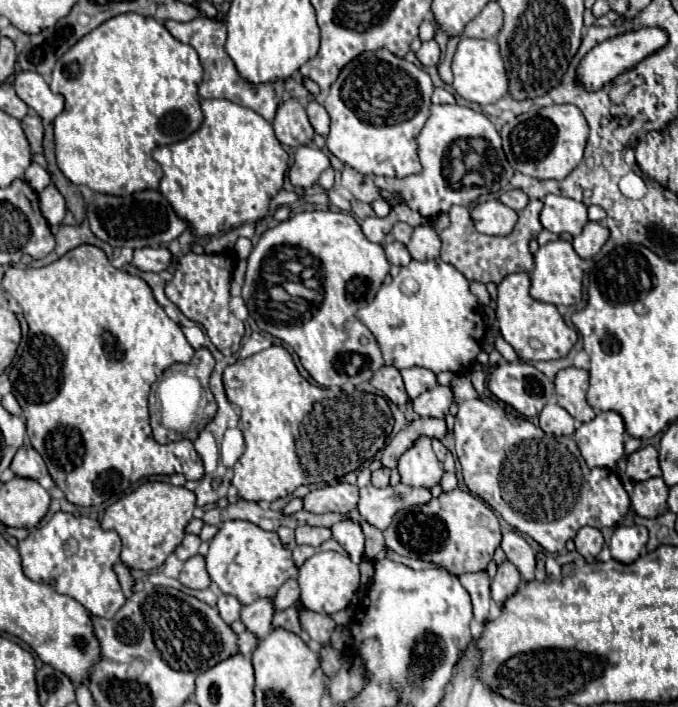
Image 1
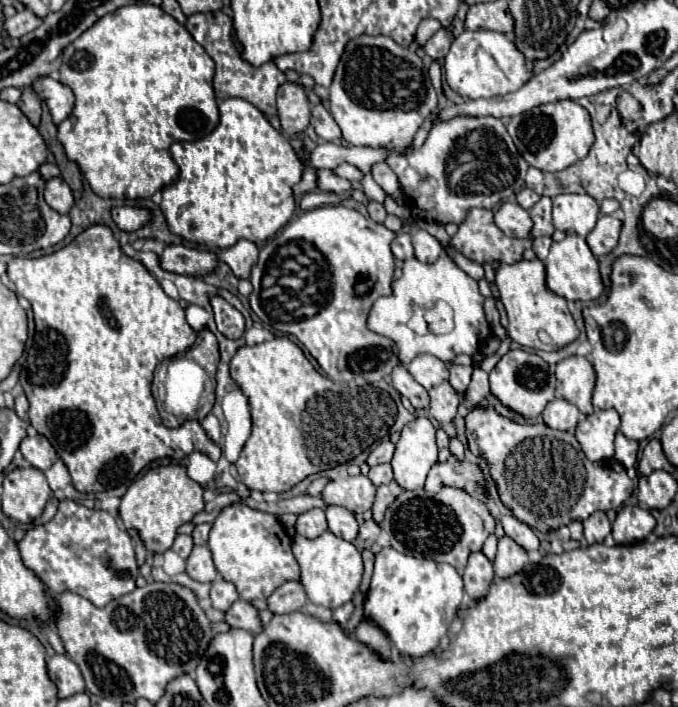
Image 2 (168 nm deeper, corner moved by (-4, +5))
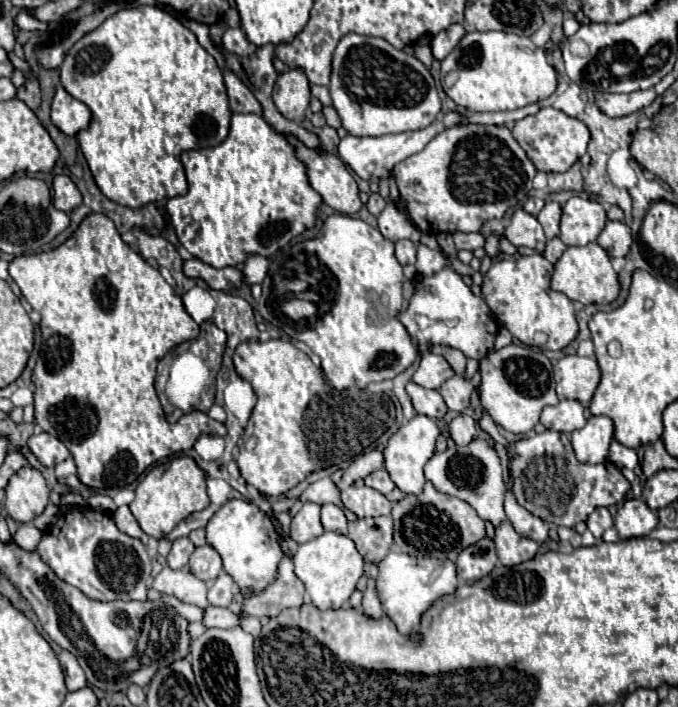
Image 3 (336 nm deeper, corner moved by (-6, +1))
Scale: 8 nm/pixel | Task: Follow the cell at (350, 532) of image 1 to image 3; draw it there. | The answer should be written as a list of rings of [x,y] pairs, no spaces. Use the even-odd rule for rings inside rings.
[[[324,504],[322,506],[322,526],[324,530],[336,532],[336,534],[348,534],[348,520],[340,506],[336,504]]]

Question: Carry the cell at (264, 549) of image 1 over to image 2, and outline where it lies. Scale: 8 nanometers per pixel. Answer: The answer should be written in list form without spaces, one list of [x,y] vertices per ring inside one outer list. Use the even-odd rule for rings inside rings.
[[[238,500],[226,506],[210,528],[208,546],[214,554],[216,570],[224,580],[232,582],[242,600],[266,600],[286,580],[296,580],[300,570],[290,550],[292,538],[274,514],[254,510]]]

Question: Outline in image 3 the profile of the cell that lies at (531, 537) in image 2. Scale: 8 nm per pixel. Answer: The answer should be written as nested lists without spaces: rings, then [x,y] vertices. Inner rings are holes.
[[[508,482],[508,492],[506,492],[506,518],[508,522],[514,526],[514,530],[534,542],[544,542],[548,538],[548,524],[542,522],[540,518],[534,518],[528,510],[524,510],[522,506],[518,506],[518,502],[514,502],[514,496],[510,492],[510,482]]]

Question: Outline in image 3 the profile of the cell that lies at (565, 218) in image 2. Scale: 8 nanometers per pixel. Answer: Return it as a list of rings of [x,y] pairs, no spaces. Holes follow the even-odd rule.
[[[572,196],[562,206],[560,240],[566,246],[582,246],[594,242],[606,224],[606,210],[590,198]]]

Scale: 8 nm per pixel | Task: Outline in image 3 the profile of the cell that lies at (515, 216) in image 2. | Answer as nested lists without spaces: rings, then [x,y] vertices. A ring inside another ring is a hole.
[[[516,208],[512,212],[504,234],[514,246],[528,246],[528,248],[534,248],[540,254],[544,252],[546,240],[544,240],[542,226],[532,214],[524,212],[522,208]]]

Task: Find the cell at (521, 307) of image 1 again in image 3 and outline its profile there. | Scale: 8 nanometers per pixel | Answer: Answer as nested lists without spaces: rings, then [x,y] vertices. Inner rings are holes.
[[[516,256],[494,262],[484,276],[482,294],[492,310],[492,316],[508,328],[522,344],[542,350],[558,351],[572,344],[578,336],[572,300],[550,288],[552,264],[542,256]]]

